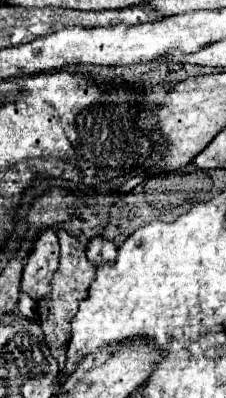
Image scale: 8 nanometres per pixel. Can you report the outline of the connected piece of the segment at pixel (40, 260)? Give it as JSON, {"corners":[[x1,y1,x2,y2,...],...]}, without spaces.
{"corners":[[46,228,36,240,34,250,24,264,20,290,26,292,32,300,46,298,50,294,52,274,58,270,58,258,60,258,58,236,52,228]]}

